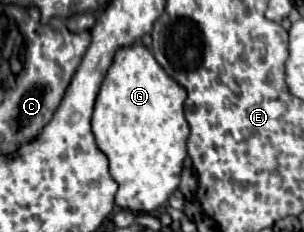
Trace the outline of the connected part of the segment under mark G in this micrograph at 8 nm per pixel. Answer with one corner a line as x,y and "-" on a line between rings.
141,43
131,47
123,47
117,51
111,69
107,71
101,91
95,101
93,111
93,135
97,139
99,149
109,159
109,173
117,181
119,189
115,193
115,203
121,209
129,209
133,213
149,213
163,207
173,191
179,187
179,177
183,171
183,161
187,157
187,137
189,125
185,121
183,103
185,103
185,87
177,85
163,69
157,65
155,57

